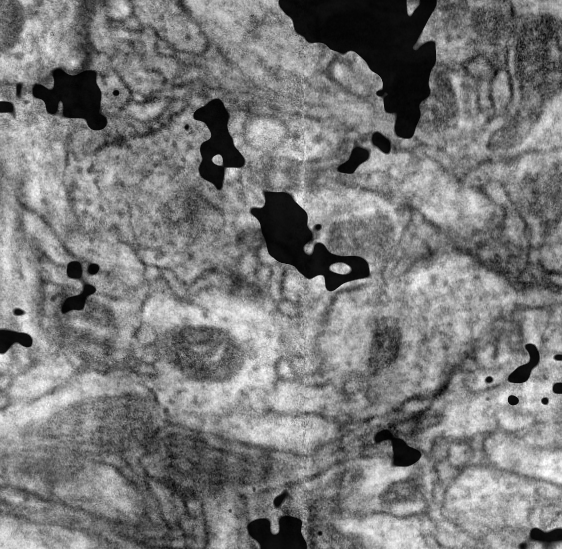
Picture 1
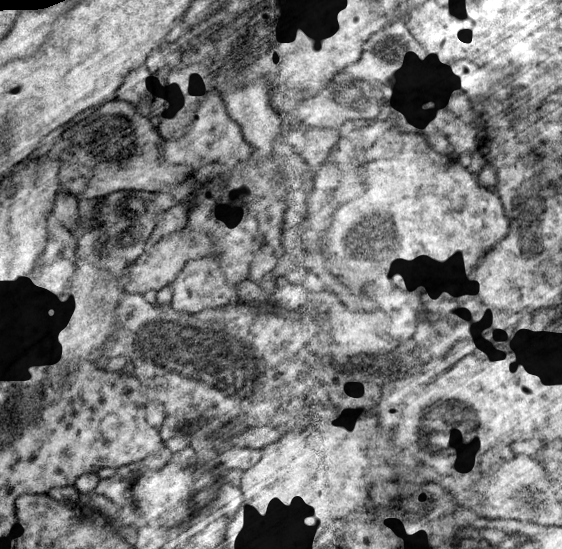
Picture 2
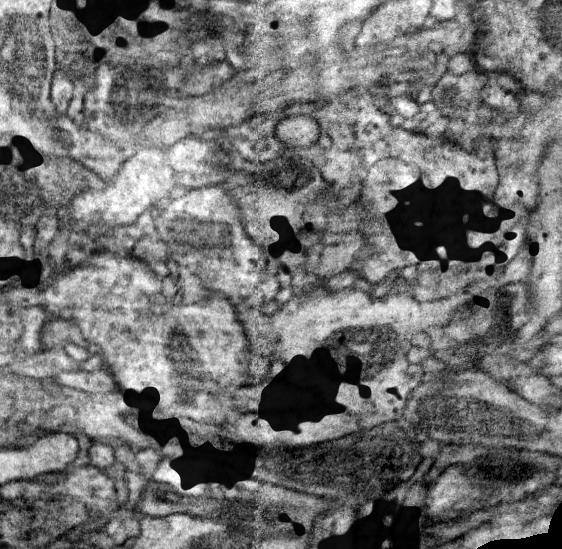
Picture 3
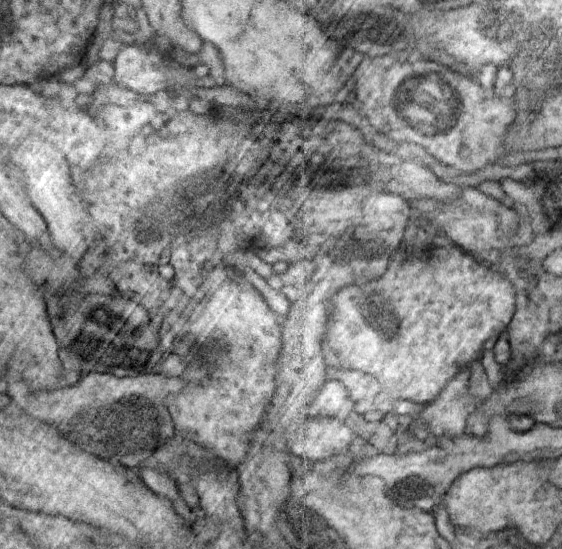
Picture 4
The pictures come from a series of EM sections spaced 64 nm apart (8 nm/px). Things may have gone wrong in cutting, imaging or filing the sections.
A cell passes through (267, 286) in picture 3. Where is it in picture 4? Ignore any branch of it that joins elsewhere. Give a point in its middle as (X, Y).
(302, 271)

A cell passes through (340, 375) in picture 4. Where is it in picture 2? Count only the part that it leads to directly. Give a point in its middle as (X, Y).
(387, 145)

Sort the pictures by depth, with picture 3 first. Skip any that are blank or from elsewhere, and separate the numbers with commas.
3, 1, 4, 2

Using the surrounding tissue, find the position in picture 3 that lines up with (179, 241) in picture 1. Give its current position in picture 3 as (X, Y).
(382, 241)

